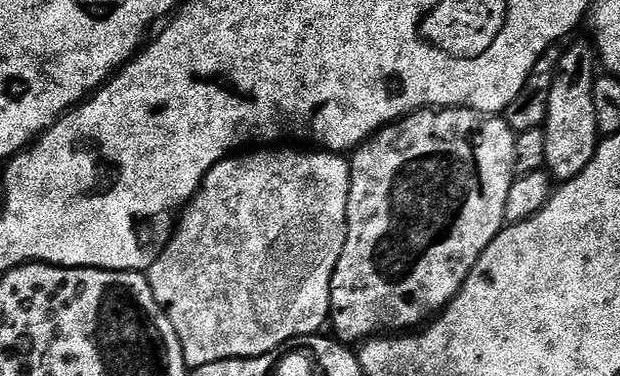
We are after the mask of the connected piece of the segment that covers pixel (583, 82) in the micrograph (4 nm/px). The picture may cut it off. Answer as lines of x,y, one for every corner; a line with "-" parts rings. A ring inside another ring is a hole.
573,44
569,49
566,47
561,53
556,74
555,86
551,86
549,113
543,125
547,134
545,168
554,181
564,182
583,174
599,143
593,97
593,81
599,75
599,57
594,45

